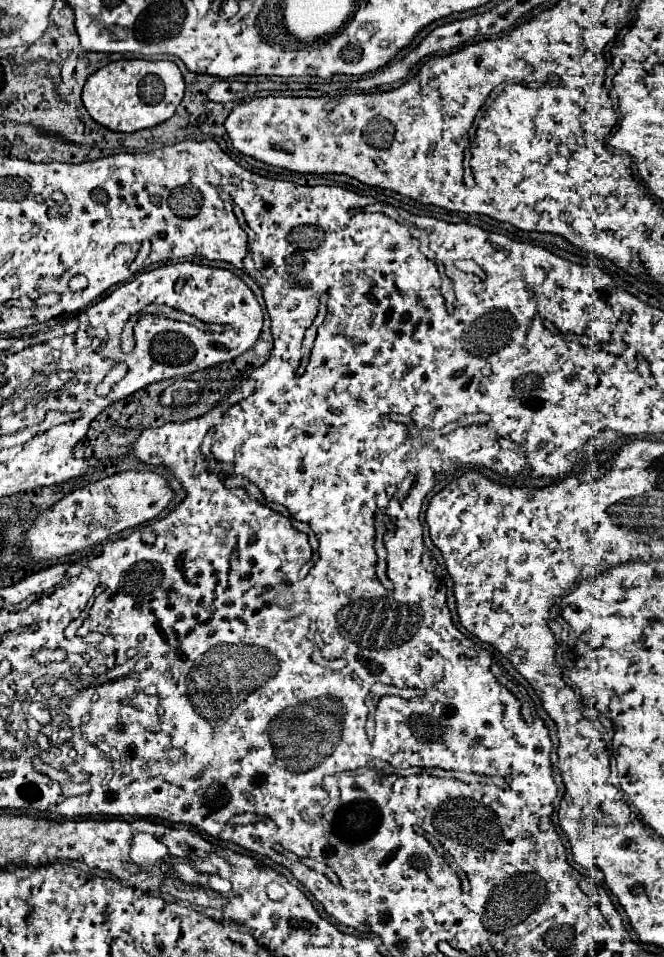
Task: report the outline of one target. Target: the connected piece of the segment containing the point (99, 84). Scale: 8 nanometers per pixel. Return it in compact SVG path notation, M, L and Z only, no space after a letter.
M117 60L95 74L83 86L83 104L89 116L101 126L115 132L137 132L153 128L175 114L185 92L183 76L175 62L169 60Z

